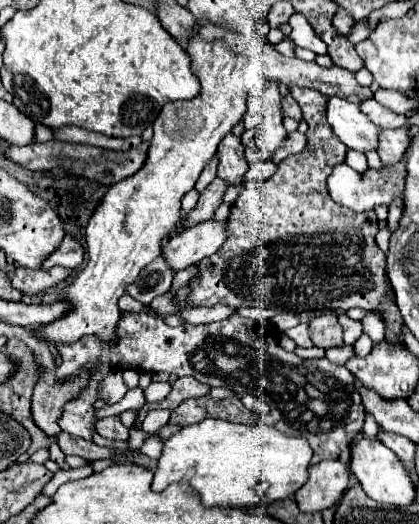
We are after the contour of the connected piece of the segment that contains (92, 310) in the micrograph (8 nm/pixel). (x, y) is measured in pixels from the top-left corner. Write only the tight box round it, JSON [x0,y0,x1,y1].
[36,25,248,343]

